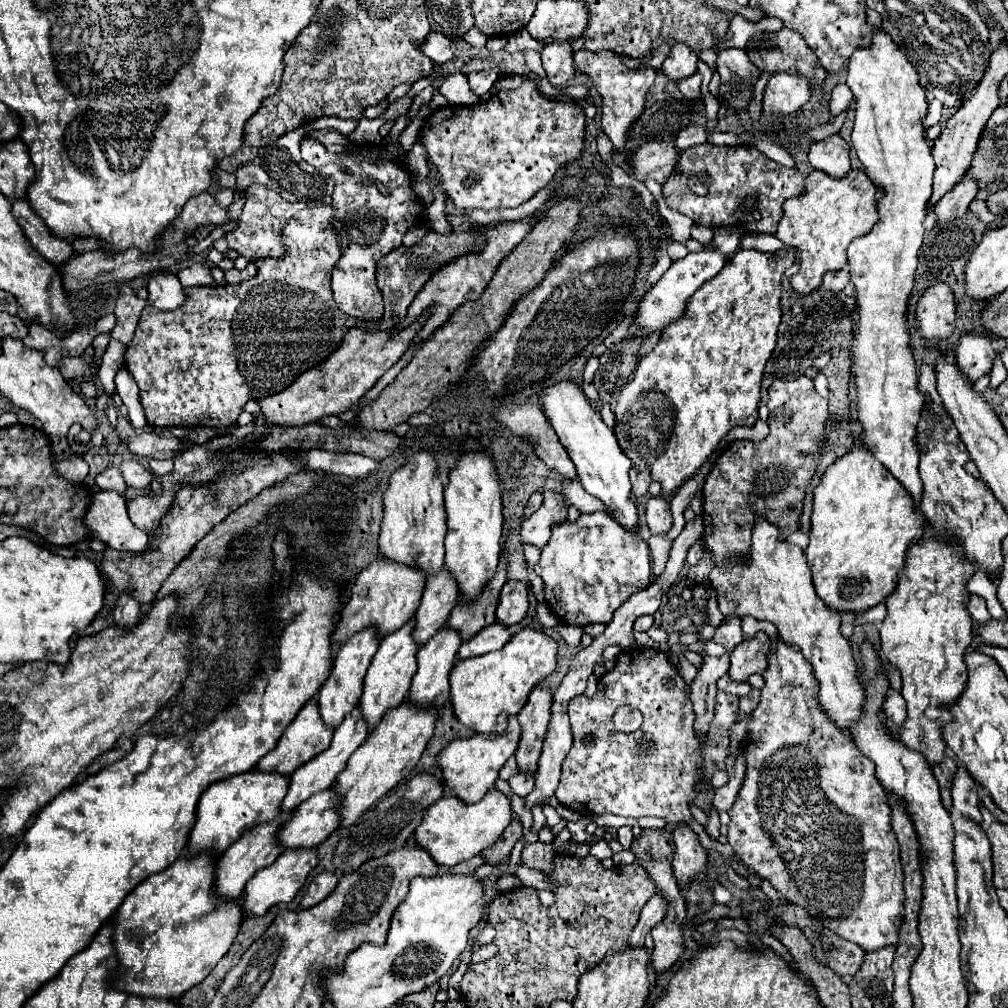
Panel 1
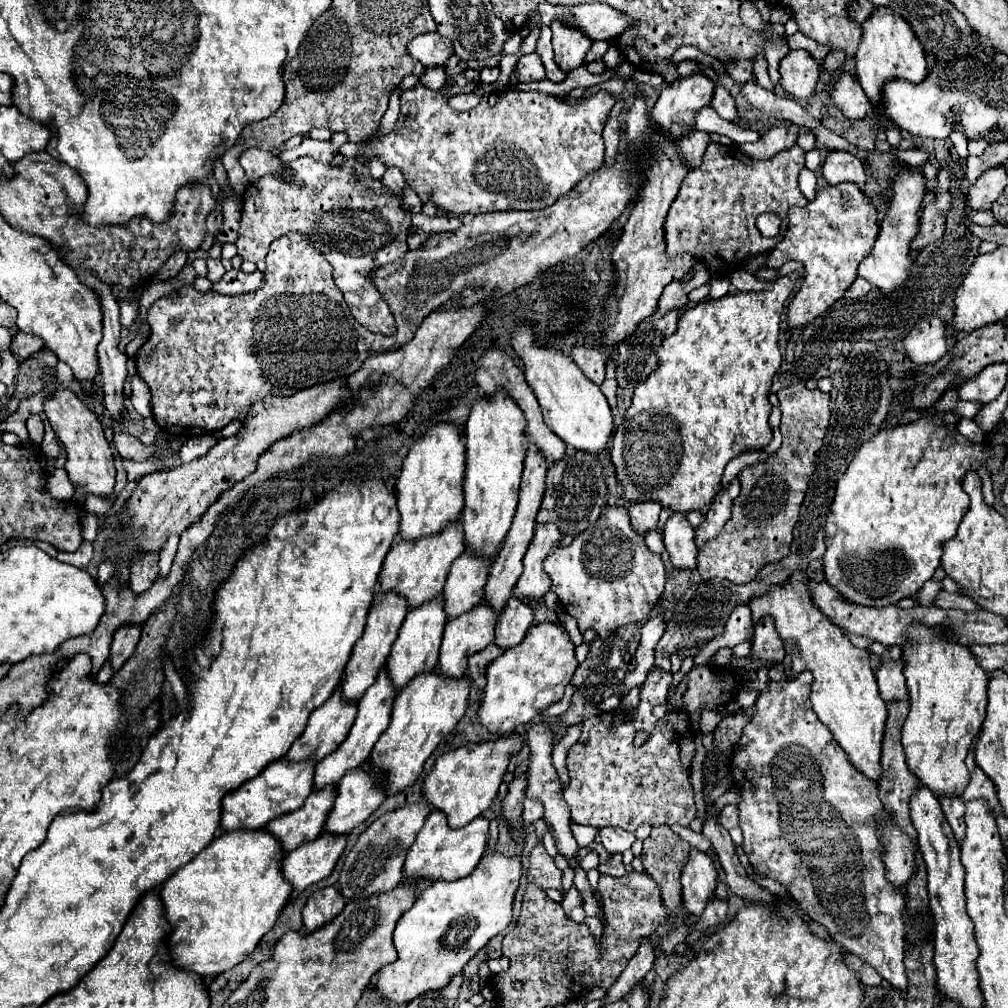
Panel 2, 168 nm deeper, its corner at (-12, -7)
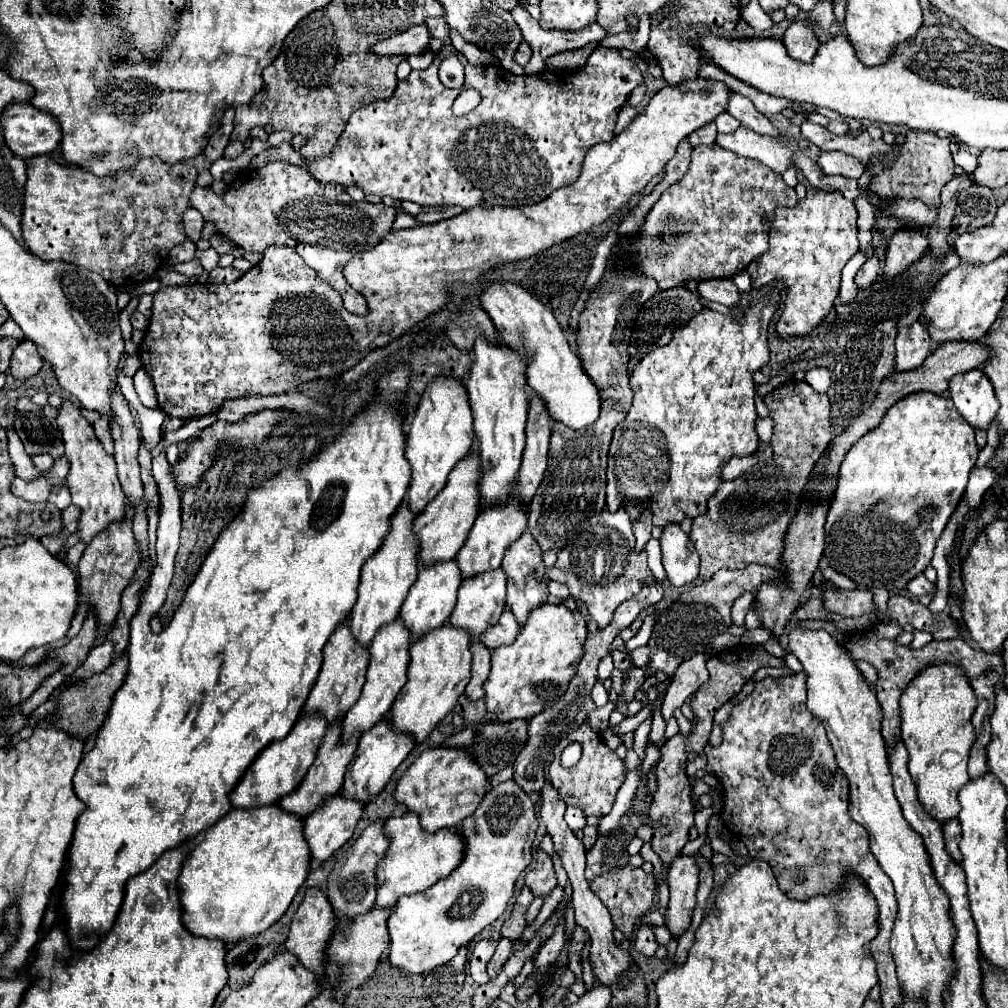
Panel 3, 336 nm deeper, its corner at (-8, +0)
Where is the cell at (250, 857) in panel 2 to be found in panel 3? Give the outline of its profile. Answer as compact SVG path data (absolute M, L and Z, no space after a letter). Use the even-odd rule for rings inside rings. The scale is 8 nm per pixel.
M276 804L232 808L188 854L180 874L184 924L196 936L238 942L270 928L288 910L310 870L304 820L280 812Z

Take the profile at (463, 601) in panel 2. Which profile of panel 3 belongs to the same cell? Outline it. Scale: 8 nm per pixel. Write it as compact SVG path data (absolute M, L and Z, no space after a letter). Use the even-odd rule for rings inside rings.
M512 488L512 492L508 492L506 500L492 504L490 508L480 510L480 514L478 514L478 518L468 534L466 544L456 554L456 562L458 562L464 578L470 578L474 574L494 570L500 566L500 560L504 558L506 548L514 540L518 540L518 536L524 534L524 530L526 530L526 510L528 510L528 506L516 488Z

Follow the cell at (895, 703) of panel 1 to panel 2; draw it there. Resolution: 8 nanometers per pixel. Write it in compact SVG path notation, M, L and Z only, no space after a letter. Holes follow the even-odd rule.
M886 659L886 663L876 671L880 697L886 703L908 701L908 689L906 689L906 679L902 675L902 667L904 667L902 659L900 661Z

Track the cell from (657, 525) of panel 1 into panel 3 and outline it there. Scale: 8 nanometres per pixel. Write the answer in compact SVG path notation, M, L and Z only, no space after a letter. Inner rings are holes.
M668 524L660 538L662 566L674 586L686 586L698 578L698 552L692 550L692 540L678 524Z

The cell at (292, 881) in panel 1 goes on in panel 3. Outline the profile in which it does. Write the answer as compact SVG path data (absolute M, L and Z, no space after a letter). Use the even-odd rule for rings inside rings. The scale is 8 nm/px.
M338 792L320 808L320 812L308 816L304 822L304 836L316 864L328 860L352 838L356 824L364 814L364 806L366 804L356 804L356 800L344 800Z

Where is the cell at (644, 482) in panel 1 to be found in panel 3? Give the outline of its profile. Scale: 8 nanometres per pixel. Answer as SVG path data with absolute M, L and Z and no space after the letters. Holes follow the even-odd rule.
M644 512L644 516L634 524L634 536L636 536L636 550L644 550L646 542L650 540L650 528L652 528L652 514Z

